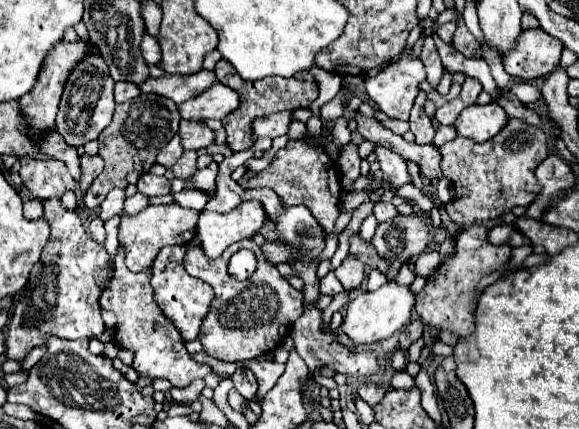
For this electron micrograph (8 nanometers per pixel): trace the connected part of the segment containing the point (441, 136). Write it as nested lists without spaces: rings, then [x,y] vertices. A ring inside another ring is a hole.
[[[440,127],[440,129],[436,131],[436,135],[434,135],[432,145],[434,145],[434,147],[440,147],[440,145],[444,145],[446,141],[452,141],[454,137],[456,137],[454,127]]]

